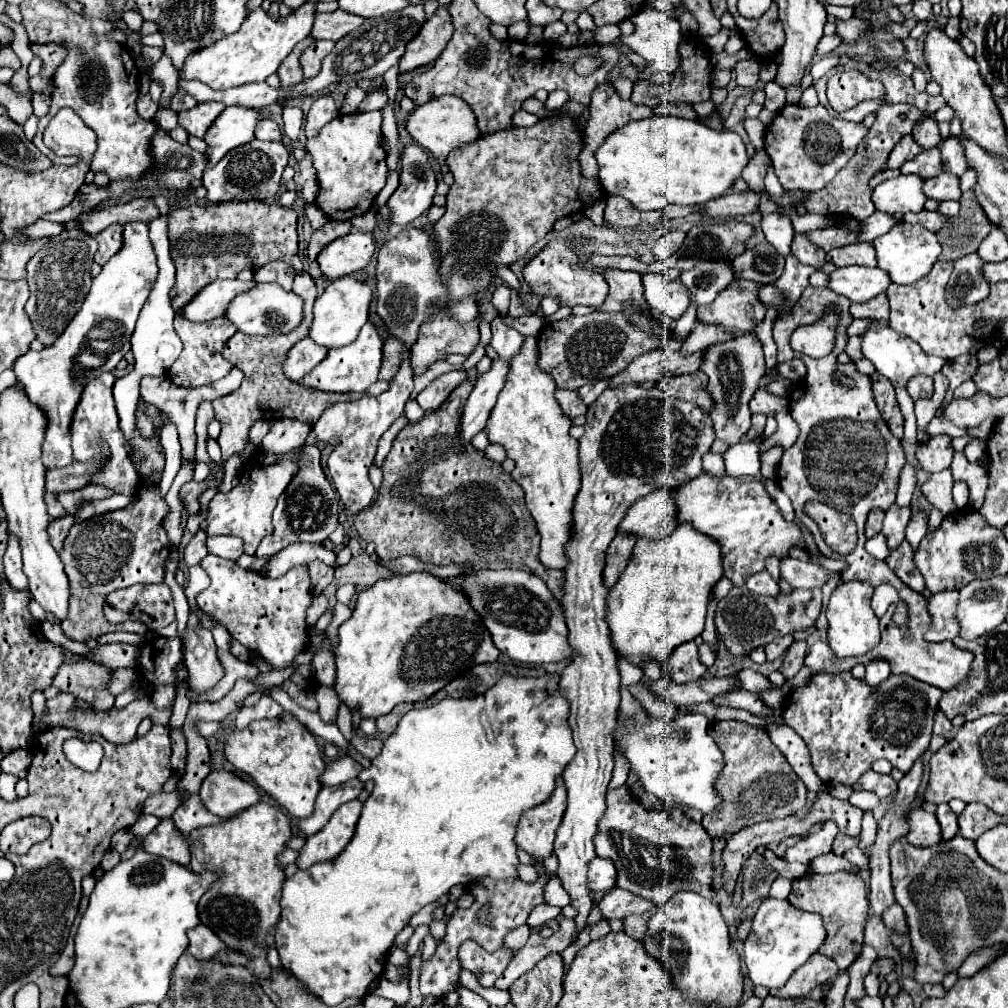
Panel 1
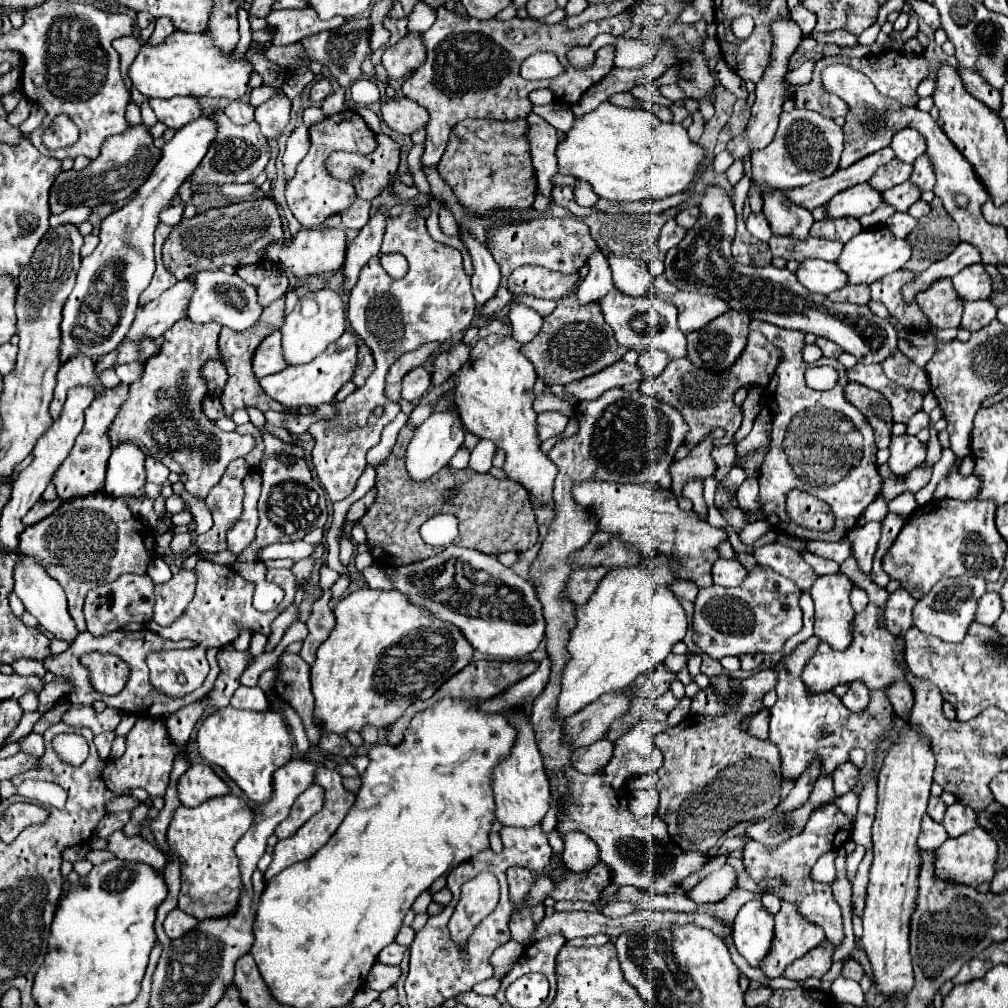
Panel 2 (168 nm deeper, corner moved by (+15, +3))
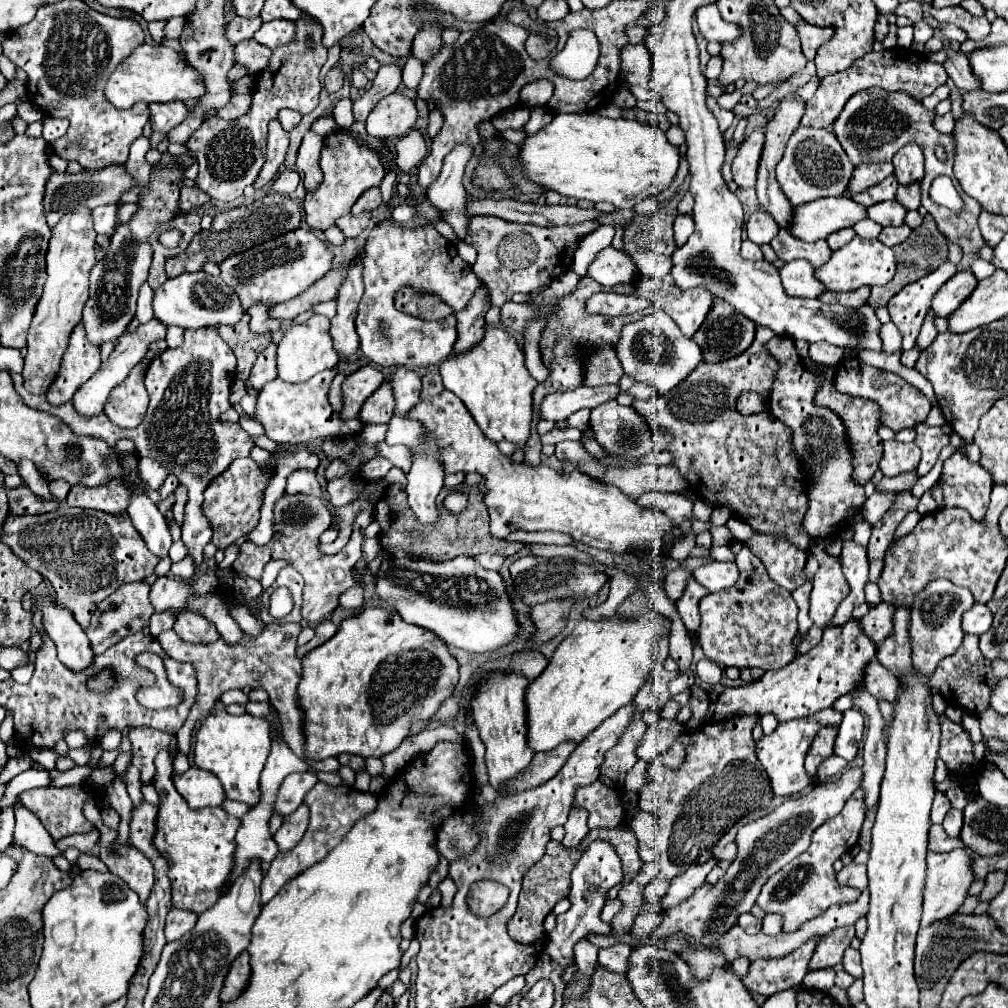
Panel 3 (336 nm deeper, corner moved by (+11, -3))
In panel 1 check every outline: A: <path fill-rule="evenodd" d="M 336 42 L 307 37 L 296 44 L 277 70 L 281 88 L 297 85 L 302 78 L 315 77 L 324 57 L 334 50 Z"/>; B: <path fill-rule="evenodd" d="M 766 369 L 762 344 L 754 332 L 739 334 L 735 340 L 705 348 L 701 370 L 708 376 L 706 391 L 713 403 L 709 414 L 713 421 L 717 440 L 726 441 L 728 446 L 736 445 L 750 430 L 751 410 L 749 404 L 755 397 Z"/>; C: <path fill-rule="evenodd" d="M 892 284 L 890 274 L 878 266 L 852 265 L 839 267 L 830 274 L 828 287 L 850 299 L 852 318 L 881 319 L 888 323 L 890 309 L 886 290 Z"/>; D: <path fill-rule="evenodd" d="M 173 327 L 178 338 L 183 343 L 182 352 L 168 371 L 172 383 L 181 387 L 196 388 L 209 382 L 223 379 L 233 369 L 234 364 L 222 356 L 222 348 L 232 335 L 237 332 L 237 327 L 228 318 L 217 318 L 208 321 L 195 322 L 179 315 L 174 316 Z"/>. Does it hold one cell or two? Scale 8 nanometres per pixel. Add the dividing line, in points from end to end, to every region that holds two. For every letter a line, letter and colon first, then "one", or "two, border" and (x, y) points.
A: two, border (316, 39), (299, 56), (303, 77)
B: one
C: two, border (885, 294), (882, 292), (866, 302), (851, 302)
D: one

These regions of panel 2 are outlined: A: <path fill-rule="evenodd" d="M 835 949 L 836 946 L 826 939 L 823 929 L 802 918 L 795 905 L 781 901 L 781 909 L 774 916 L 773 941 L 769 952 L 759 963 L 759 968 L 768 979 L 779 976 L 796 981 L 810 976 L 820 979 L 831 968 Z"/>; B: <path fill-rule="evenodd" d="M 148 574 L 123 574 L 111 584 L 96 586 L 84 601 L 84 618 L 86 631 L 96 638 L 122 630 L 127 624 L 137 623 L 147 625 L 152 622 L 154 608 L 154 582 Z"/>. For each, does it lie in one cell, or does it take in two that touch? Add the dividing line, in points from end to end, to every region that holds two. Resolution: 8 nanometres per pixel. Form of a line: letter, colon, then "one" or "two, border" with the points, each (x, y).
A: two, border (826, 939), (796, 959), (782, 973), (783, 975)
B: one

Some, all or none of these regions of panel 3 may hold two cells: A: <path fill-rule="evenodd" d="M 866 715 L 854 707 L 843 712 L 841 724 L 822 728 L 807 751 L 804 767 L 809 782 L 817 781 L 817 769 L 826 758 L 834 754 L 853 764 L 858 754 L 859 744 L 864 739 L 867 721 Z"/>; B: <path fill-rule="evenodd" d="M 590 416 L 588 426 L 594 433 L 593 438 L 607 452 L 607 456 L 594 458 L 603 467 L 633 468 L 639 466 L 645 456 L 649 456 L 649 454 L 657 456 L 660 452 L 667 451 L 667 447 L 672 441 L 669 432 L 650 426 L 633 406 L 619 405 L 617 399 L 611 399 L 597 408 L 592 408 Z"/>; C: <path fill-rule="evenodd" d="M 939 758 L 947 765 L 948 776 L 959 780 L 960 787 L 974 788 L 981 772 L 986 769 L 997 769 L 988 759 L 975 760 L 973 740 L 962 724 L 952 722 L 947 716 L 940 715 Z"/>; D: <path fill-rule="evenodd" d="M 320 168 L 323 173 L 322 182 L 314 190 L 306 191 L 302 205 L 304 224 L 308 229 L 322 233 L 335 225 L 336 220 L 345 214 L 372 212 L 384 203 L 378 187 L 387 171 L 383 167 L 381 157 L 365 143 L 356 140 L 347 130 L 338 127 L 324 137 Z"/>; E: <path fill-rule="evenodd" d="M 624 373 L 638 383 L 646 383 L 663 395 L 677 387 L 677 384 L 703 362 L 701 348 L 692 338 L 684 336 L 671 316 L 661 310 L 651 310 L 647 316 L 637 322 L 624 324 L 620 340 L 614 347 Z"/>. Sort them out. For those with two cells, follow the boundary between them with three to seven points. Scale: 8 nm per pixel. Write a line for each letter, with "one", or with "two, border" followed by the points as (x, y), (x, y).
A: two, border (838, 727), (833, 743), (834, 752)
B: one
C: one
D: two, border (377, 187), (369, 187), (354, 202), (351, 208), (352, 212)
E: one

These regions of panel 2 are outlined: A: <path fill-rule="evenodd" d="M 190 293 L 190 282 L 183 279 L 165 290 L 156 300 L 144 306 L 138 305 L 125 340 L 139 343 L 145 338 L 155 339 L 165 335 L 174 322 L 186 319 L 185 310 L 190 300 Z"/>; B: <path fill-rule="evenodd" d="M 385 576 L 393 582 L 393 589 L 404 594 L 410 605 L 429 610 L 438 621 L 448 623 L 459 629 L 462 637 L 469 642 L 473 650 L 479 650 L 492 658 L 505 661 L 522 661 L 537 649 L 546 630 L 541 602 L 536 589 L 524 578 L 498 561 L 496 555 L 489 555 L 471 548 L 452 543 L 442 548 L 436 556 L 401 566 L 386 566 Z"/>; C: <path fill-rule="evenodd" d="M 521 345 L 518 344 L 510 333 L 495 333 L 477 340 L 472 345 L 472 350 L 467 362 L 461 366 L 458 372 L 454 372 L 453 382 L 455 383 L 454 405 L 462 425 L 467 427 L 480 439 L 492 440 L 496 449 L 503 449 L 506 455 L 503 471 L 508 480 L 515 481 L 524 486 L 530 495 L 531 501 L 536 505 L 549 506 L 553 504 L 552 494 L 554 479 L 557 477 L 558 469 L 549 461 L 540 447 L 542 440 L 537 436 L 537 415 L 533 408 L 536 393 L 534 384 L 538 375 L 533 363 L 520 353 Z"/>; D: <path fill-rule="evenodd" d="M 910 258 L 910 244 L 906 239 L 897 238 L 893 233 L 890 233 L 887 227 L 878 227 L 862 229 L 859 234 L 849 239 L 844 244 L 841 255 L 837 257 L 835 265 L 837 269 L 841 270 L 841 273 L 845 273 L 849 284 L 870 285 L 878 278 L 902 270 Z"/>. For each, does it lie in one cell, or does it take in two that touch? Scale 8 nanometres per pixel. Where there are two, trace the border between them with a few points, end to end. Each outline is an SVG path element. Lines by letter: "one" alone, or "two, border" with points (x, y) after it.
A: one
B: one
C: one
D: one

